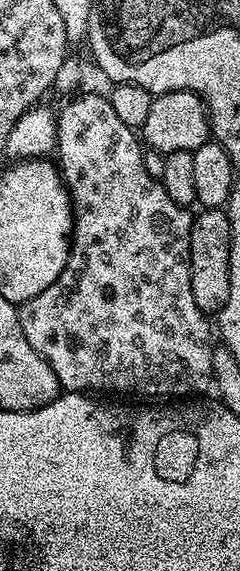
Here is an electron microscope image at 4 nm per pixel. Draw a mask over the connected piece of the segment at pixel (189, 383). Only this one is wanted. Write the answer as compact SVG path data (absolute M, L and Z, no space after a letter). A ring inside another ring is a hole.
M82 92L80 95L66 100L64 102L66 105L62 107L61 113L59 109L59 112L56 114L57 148L55 150L55 161L59 166L59 172L64 180L65 186L69 188L69 198L73 200L73 235L69 247L69 258L63 267L63 271L59 275L59 279L55 283L51 283L51 287L47 287L47 291L43 291L39 295L35 295L30 299L30 301L26 301L20 306L19 312L21 314L23 335L27 335L27 343L31 343L31 347L35 347L35 351L39 351L39 355L43 359L47 359L47 363L51 367L51 371L55 371L55 375L59 379L62 390L70 393L85 393L86 391L92 391L97 395L105 395L101 393L138 393L138 395L141 396L138 398L141 399L185 399L190 395L208 394L205 392L208 391L209 387L211 389L211 386L214 384L212 357L215 350L215 333L211 328L210 318L203 311L199 311L199 306L195 303L195 295L191 295L191 259L189 258L189 248L191 247L191 227L193 226L194 214L190 212L186 206L175 203L175 199L171 199L171 195L167 195L167 191L161 185L160 180L148 173L146 167L144 166L144 152L142 146L139 144L138 134L131 127L127 127L127 123L122 123L119 120L119 115L112 109L108 96L101 94L100 97L97 93L84 93L85 92Z

